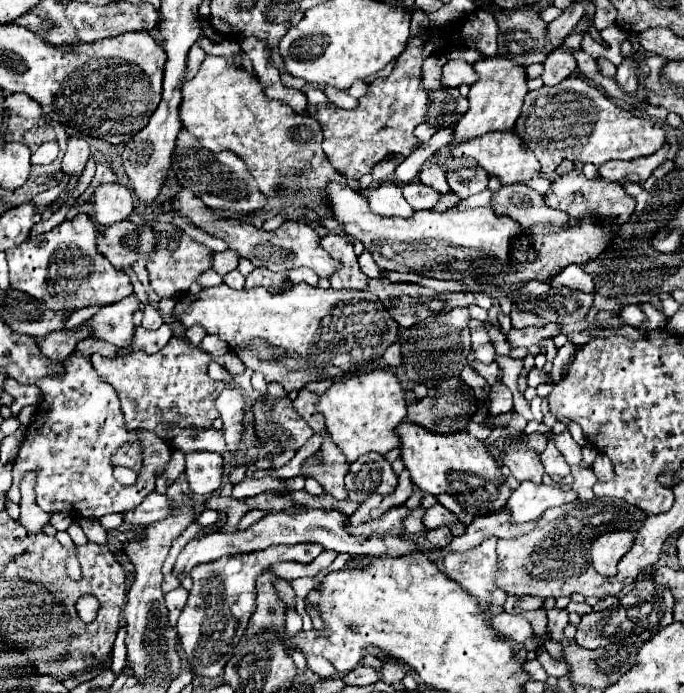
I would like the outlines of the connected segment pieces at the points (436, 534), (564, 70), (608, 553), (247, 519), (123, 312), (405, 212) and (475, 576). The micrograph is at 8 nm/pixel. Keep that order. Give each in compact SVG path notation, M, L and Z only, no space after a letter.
M436 528L436 530L428 530L428 532L426 532L426 538L428 538L428 542L432 542L436 548L444 548L444 546L450 544L450 540L452 540L454 536L450 534L448 528Z
M570 32L564 38L562 46L558 46L554 52L550 52L550 56L544 62L544 74L542 74L542 80L546 86L554 86L560 80L568 78L570 74L574 74L574 70L576 70L574 54L580 50L582 38L584 38L582 32Z
M606 532L592 542L592 564L598 574L614 576L618 560L630 550L634 534L630 532Z
M250 510L250 512L240 520L238 528L240 528L240 530L246 530L246 528L250 528L254 522L266 518L268 514L274 514L274 510Z
M136 294L124 298L122 302L102 306L92 318L88 318L84 324L90 326L90 336L106 340L114 346L126 346L130 344L130 338L134 334L134 322L132 314L140 308L140 302Z
M390 180L378 184L372 190L368 202L370 202L370 210L384 218L394 218L394 216L408 218L412 214L410 204L402 196L402 188Z
M486 538L482 544L464 550L464 552L448 552L444 556L444 572L450 580L458 582L470 596L476 596L480 604L486 606L486 614L498 614L504 612L504 602L506 602L506 592L496 586L496 574L500 572L500 562L496 556L496 540L498 538Z

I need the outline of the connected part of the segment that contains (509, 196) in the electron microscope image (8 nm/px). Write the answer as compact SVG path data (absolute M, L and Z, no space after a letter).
M514 184L514 186L502 186L500 192L492 194L494 210L498 214L510 214L514 220L518 220L524 228L530 226L542 226L542 224L564 224L570 222L566 214L560 210L550 208L542 194L536 190Z

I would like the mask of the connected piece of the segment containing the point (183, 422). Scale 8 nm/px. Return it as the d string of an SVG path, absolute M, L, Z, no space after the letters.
M172 336L170 342L156 354L138 352L126 358L104 358L100 354L92 354L90 362L98 376L118 392L128 430L144 428L156 432L160 438L166 438L166 426L210 428L212 420L220 416L214 404L226 388L226 382L212 380L208 376L212 356L184 338Z

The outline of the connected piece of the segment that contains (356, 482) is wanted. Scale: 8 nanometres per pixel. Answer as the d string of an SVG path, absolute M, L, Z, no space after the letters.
M362 456L350 464L344 484L348 490L348 500L364 502L366 498L370 498L370 494L390 494L396 488L398 478L384 458L376 460L370 456Z

